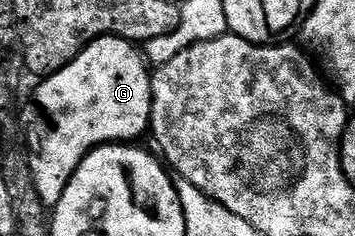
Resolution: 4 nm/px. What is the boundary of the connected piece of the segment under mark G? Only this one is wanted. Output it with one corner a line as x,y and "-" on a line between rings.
98,37
88,45
77,58
74,59
67,67
63,67
57,73
52,73
50,77
44,78
40,82
41,86
37,89
37,102
29,105
23,111
23,141
27,146
27,154
31,175
34,177
35,189
39,193
39,199
46,207
55,207
59,203
59,199
63,195
63,191
67,187
67,183
71,179
71,175
75,175
75,171
79,167
79,163
83,163
83,159
93,149
98,149
101,145
116,145
118,143
137,143
140,137
150,132
151,122
153,119
153,78
151,76
150,66
145,66
143,58
137,54
138,46
132,41
124,41
122,37

